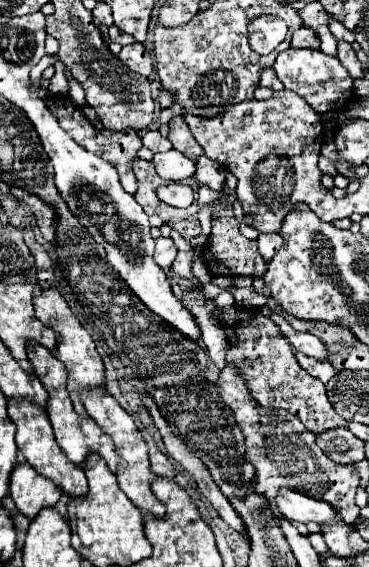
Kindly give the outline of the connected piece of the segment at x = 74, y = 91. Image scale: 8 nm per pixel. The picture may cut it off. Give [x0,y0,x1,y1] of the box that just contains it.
[67,76,85,106]

